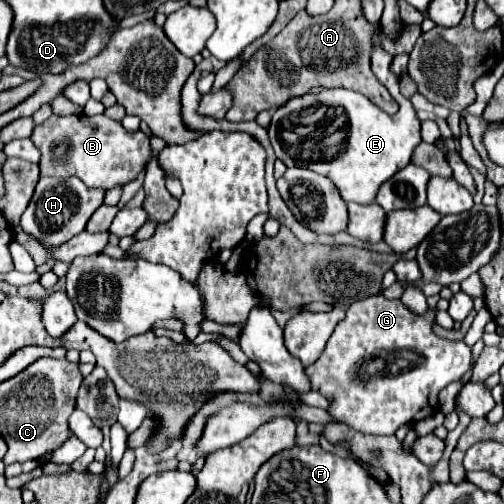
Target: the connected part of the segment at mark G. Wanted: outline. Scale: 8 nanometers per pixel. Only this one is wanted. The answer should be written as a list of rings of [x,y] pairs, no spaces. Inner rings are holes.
[[[377,294],[373,298],[365,298],[361,302],[353,302],[347,310],[345,320],[341,320],[331,334],[323,354],[307,366],[307,376],[311,380],[311,388],[327,398],[333,400],[333,406],[329,408],[329,414],[337,420],[345,422],[353,430],[359,430],[363,434],[377,434],[387,436],[395,434],[397,428],[415,424],[435,412],[439,408],[437,394],[453,380],[459,380],[463,374],[467,374],[471,364],[471,348],[463,340],[445,340],[439,338],[433,332],[435,324],[435,308],[429,308],[425,314],[411,312],[401,300],[387,300],[383,294]],[[373,354],[403,354],[403,368],[399,372],[389,374],[377,374],[377,378],[357,378],[357,366],[365,358],[373,358]]]

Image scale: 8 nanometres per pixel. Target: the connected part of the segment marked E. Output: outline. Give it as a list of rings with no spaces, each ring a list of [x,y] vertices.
[[[373,36],[371,69],[399,104],[399,112],[389,116],[369,98],[353,90],[333,88],[319,94],[303,94],[279,106],[269,124],[269,142],[275,156],[287,168],[307,168],[331,178],[345,202],[373,204],[381,182],[411,162],[415,146],[421,142],[421,122],[409,102],[399,92],[399,78],[391,72],[393,56],[381,48],[381,38]]]

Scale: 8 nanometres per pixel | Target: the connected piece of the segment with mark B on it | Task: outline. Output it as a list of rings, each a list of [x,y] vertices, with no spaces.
[[[51,116],[35,126],[31,140],[41,152],[39,168],[43,176],[53,178],[81,178],[89,188],[111,190],[133,182],[147,166],[151,156],[149,136],[141,130],[127,132],[121,122],[101,116]]]

